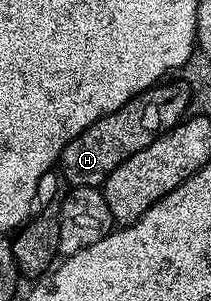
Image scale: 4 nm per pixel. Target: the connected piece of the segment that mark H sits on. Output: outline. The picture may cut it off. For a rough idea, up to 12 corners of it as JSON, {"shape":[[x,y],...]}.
{"shape":[[158,83],[63,147],[70,186],[104,186],[119,163],[189,112],[190,88]]}

